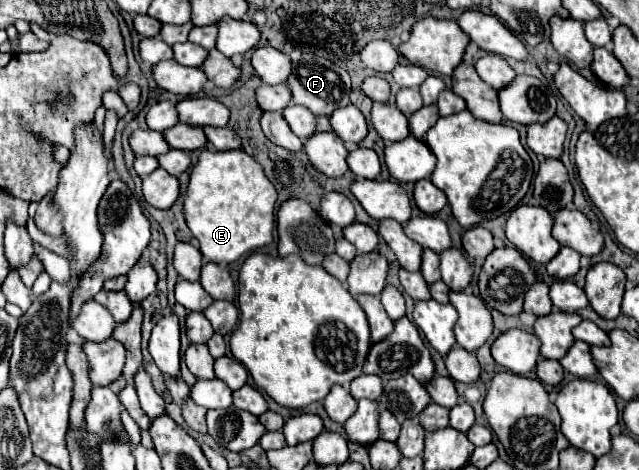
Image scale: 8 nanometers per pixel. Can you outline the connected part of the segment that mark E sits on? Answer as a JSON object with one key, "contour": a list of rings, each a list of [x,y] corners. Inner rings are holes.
{"contour":[[[203,149],[189,173],[183,215],[193,237],[199,241],[201,255],[217,265],[229,265],[243,253],[273,241],[275,201],[277,191],[273,183],[265,179],[259,163],[243,149],[231,149],[227,153]]]}

